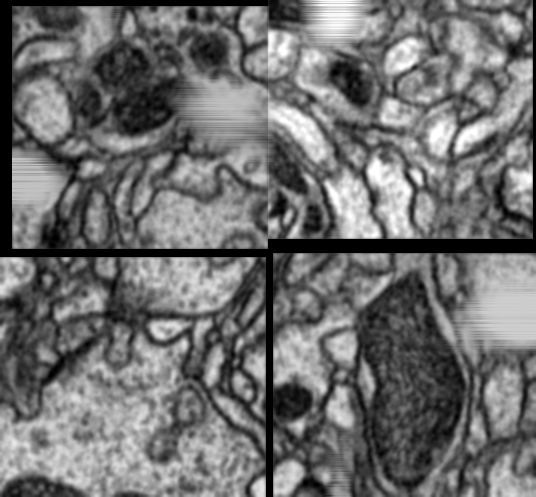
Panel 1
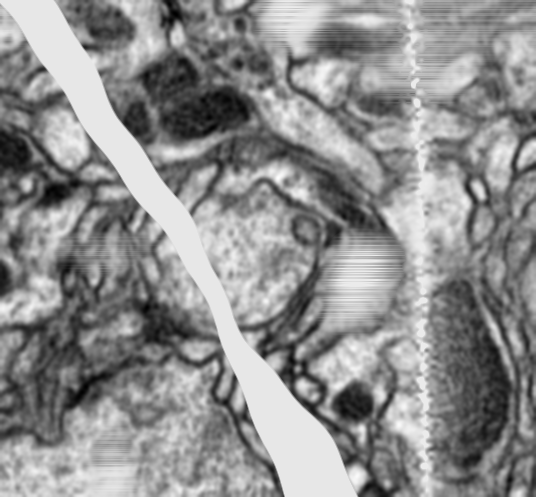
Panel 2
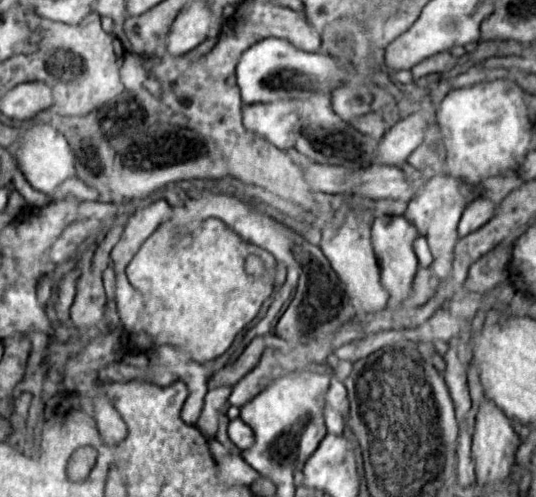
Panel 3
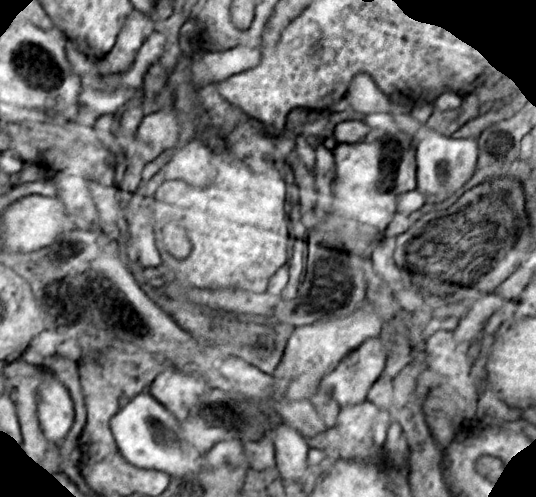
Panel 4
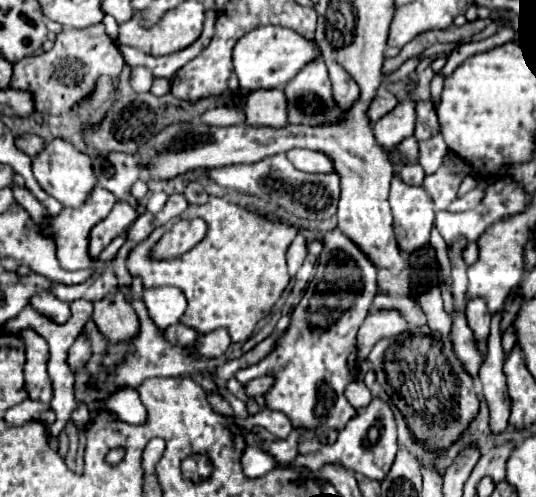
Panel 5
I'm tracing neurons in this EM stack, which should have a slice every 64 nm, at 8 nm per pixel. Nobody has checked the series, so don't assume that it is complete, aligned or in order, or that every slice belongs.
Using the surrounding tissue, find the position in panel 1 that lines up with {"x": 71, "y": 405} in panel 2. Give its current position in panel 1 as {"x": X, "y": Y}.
{"x": 49, "y": 379}

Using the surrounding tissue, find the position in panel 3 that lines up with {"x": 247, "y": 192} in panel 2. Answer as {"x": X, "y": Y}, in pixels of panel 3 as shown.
{"x": 196, "y": 229}

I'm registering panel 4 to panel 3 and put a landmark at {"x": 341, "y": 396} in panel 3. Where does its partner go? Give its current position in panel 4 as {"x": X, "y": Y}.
{"x": 404, "y": 223}

